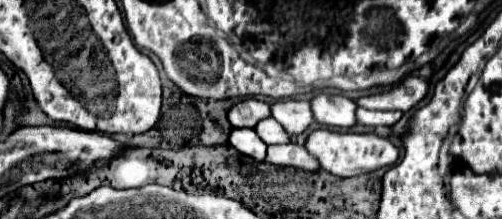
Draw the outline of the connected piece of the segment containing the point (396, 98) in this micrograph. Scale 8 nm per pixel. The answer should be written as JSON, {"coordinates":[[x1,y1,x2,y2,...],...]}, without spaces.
{"coordinates":[[406,77,400,85,392,87,390,91,360,97,356,103,366,109,380,109,380,111,410,111,416,107,428,93,428,81,420,77]]}

